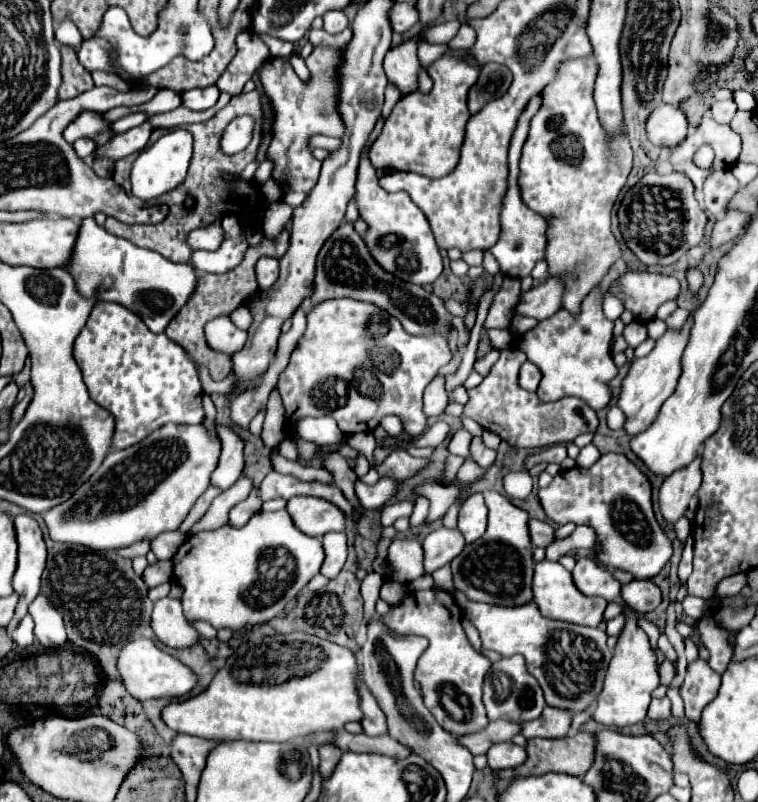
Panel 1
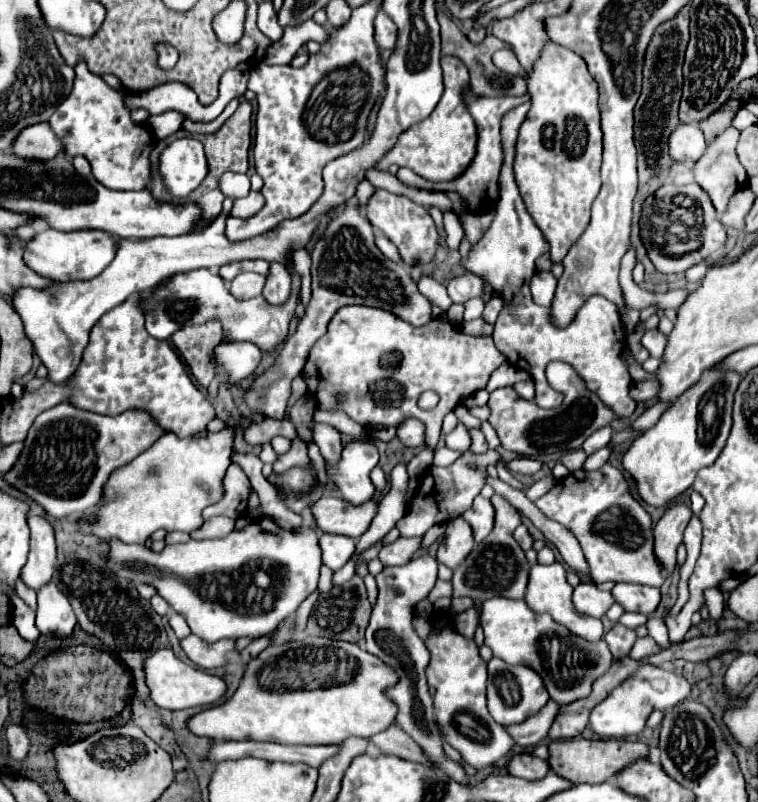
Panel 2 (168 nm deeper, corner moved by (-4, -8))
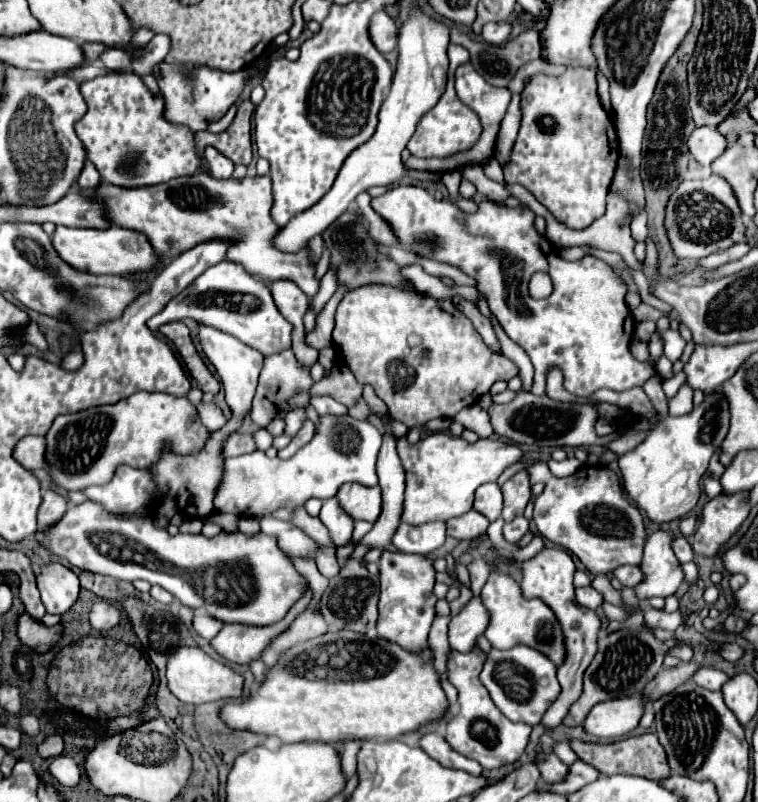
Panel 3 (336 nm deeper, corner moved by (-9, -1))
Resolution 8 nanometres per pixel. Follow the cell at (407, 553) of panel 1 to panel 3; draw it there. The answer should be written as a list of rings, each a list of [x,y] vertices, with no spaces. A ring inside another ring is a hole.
[[[382,552],[380,556],[380,604],[378,604],[378,636],[404,648],[406,652],[424,652],[428,648],[430,624],[436,616],[432,594],[436,582],[434,562],[422,554]]]

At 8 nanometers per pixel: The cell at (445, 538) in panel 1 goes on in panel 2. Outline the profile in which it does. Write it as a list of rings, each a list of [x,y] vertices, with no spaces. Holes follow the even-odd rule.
[[[457,517],[447,523],[445,539],[437,551],[437,561],[455,569],[469,555],[471,549],[473,549],[471,525],[467,521],[463,521],[461,517]]]

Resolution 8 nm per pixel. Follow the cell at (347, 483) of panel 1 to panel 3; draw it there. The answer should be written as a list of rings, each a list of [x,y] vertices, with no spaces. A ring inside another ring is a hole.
[[[316,396],[310,400],[310,404],[314,406],[314,410],[318,412],[318,416],[326,416],[326,414],[334,414],[334,416],[344,416],[348,414],[348,408],[340,402],[336,402],[330,396]]]

